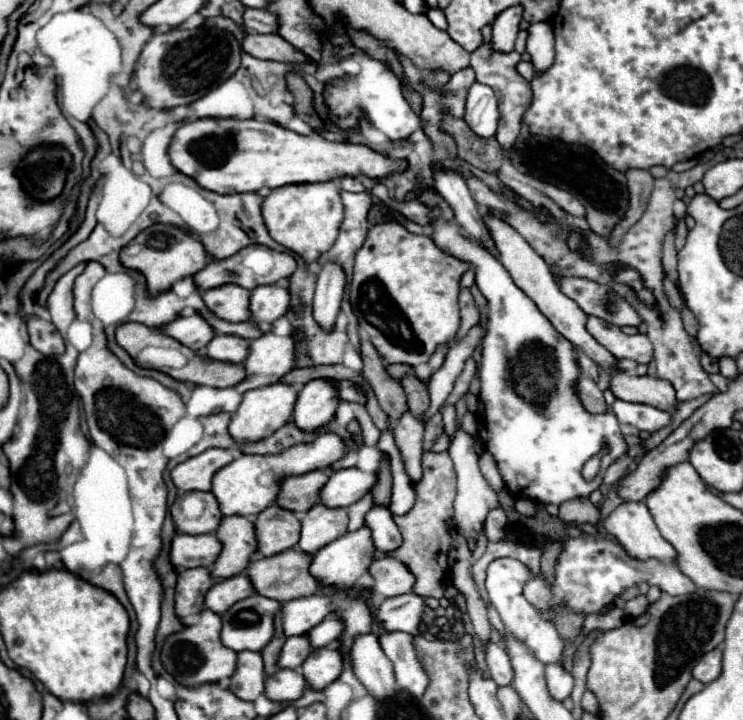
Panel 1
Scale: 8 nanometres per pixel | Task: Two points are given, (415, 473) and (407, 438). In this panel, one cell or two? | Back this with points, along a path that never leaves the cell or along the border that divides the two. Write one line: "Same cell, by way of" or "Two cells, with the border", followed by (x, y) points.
Same cell, by way of (413, 456)

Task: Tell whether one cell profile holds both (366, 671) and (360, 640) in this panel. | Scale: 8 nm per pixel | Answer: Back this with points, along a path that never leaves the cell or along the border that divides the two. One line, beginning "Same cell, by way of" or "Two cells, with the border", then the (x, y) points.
Same cell, by way of (365, 656)

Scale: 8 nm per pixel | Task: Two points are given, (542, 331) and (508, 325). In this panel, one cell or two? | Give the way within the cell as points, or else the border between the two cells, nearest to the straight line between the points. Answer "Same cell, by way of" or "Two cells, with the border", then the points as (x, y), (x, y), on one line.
Same cell, by way of (525, 328)

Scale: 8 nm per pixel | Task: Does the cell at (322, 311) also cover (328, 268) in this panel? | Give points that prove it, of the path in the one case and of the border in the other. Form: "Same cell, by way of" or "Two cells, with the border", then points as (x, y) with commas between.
Same cell, by way of (326, 310), (334, 284)

